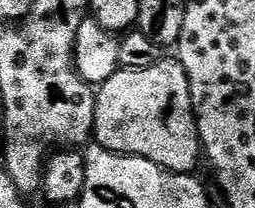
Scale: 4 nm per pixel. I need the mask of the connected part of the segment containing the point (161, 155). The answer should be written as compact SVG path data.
M162 60L151 64L151 68L119 69L111 80L107 80L96 91L95 124L93 138L96 145L116 154L130 154L151 160L172 174L193 174L197 161L202 161L203 147L197 131L197 117L193 115L191 88L187 72L183 72L180 62Z

